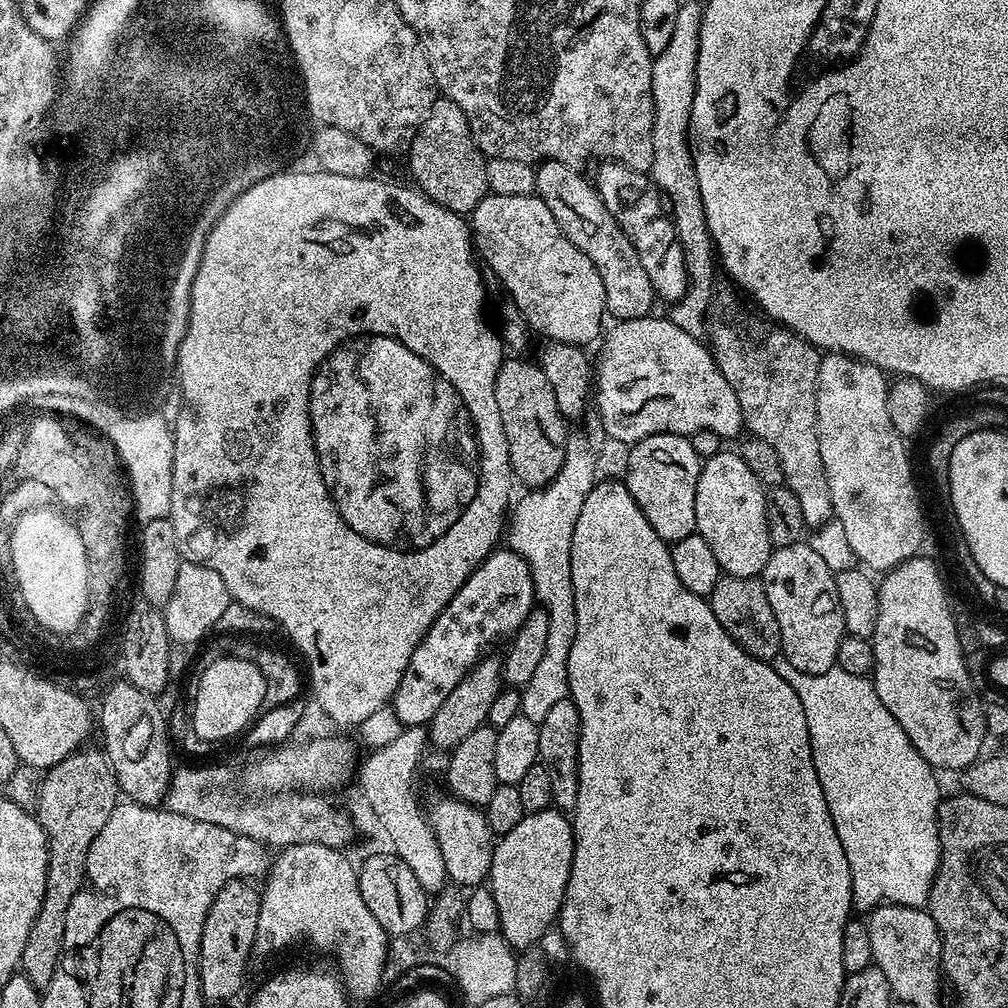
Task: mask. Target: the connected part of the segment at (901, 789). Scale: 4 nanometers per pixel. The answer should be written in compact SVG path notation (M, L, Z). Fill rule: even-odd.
M779 655L771 661L771 666L790 686L794 686L794 694L798 694L798 702L802 702L802 710L806 710L806 726L814 758L814 770L818 770L818 782L822 782L822 794L826 794L826 806L830 810L830 818L834 822L834 830L838 830L838 842L842 842L842 850L846 850L846 862L850 862L850 878L852 879L852 903L857 909L871 910L882 904L901 904L907 908L924 908L928 902L928 895L932 889L932 880L940 868L940 827L936 821L936 811L940 808L942 793L940 784L936 781L937 769L918 754L914 742L898 726L898 718L882 706L882 698L878 698L875 683L869 677L858 674L846 674L846 670L834 667L829 672L822 674L806 674L798 670L798 666L790 666L784 655Z

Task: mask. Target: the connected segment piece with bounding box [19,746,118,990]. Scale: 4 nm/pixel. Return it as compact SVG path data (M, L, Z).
M88 747L71 752L43 773L42 790L34 813L48 843L48 869L40 909L34 926L30 926L26 946L22 946L19 971L41 990L50 986L58 966L66 930L66 910L76 893L85 887L90 846L118 803L116 775L111 762L99 747Z

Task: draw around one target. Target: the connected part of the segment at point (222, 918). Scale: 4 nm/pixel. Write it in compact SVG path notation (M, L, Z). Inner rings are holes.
M244 878L226 882L206 914L200 943L200 990L205 1001L220 1004L232 1000L244 984L244 967L254 956L260 913L260 892L252 884Z

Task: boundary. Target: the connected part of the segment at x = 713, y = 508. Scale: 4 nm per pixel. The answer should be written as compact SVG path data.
M722 450L701 463L694 514L696 532L706 538L727 575L759 577L763 573L774 551L766 526L766 489L742 462L739 451Z

